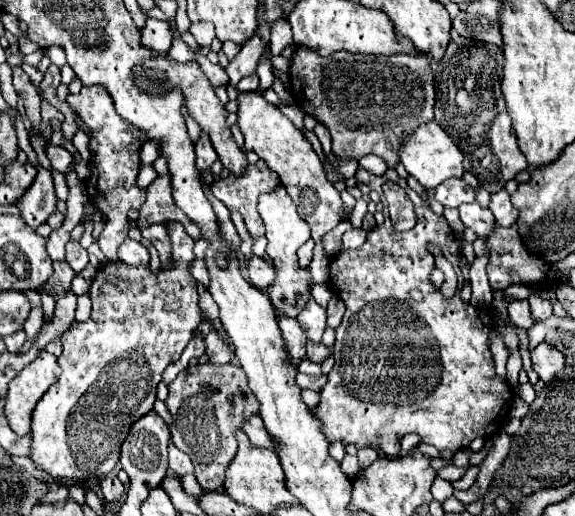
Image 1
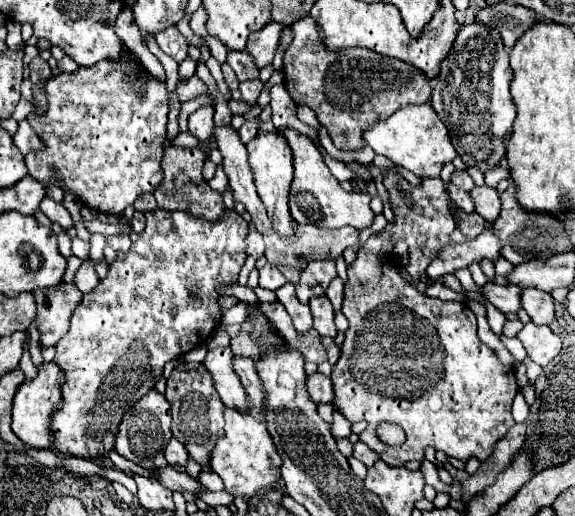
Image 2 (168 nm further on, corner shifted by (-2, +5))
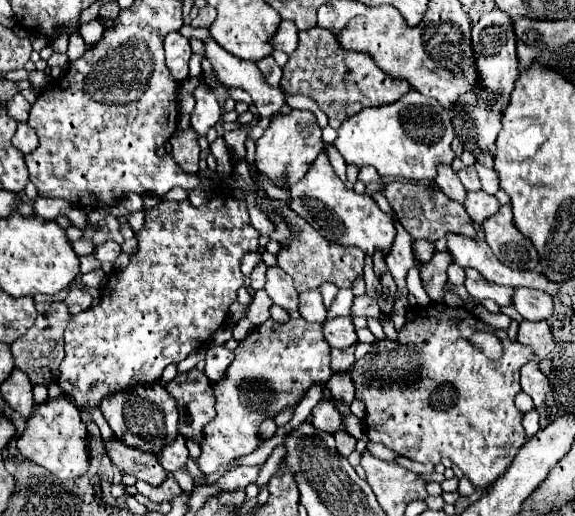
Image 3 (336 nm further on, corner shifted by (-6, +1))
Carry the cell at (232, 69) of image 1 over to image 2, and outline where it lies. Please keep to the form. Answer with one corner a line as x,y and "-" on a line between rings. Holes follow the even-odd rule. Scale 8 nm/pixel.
270,21
264,29
254,31
254,35
248,37
246,51
254,57
254,63
258,63
260,69
272,63
274,53
276,53
278,45
280,45
282,31
284,31
284,25
282,23

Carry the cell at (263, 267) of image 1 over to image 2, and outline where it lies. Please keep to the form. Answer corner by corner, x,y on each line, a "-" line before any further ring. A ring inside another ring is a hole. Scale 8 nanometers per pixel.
266,263
262,269
260,269
260,287
262,289
270,289
270,291
276,291
278,287
282,287
286,283
282,271
276,267
276,265
270,265

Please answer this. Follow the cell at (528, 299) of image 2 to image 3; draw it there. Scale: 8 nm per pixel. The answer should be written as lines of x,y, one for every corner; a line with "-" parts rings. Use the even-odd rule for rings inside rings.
522,287
514,291
512,305
526,321
550,319
554,311
554,303
548,293
534,291
534,289
522,289

